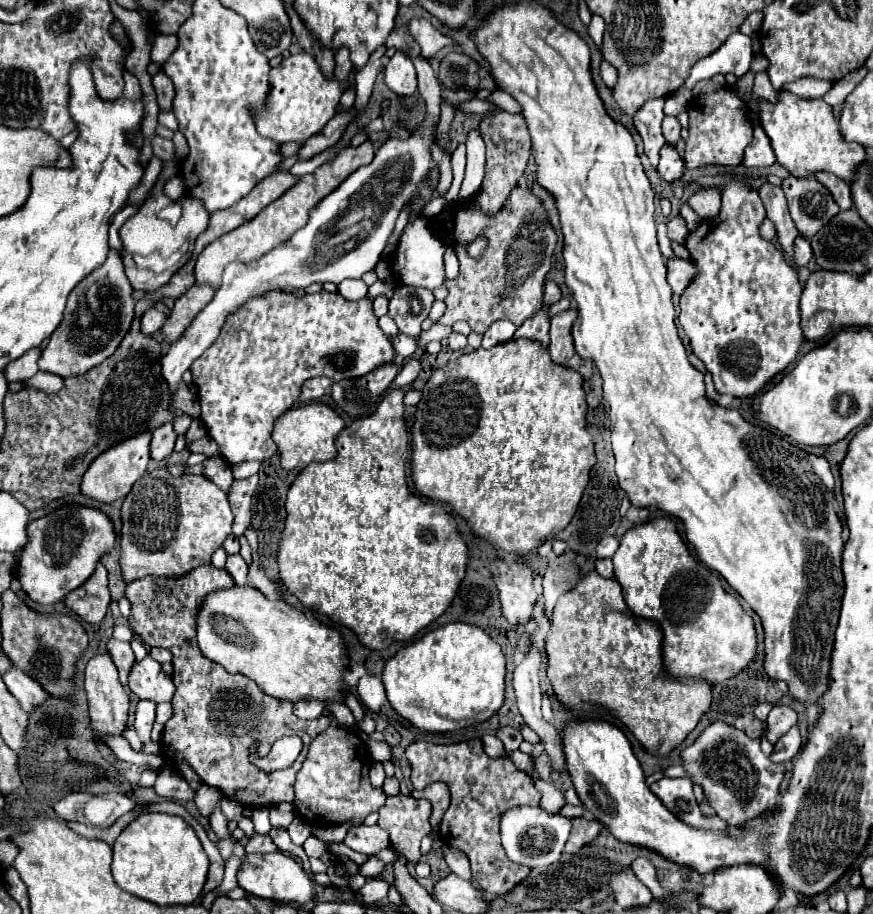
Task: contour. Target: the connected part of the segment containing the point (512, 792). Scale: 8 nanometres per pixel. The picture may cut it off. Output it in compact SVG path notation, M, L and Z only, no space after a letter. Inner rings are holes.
M480 738L452 746L438 746L426 740L418 740L406 748L406 758L412 766L410 780L414 790L424 790L432 782L444 782L450 788L450 806L438 826L440 840L446 846L462 850L468 856L472 880L478 882L482 890L496 896L510 894L512 888L528 876L530 868L508 860L500 846L498 820L500 814L512 806L538 806L540 792L536 790L534 780L528 774L520 772L508 756L490 758L482 750Z

